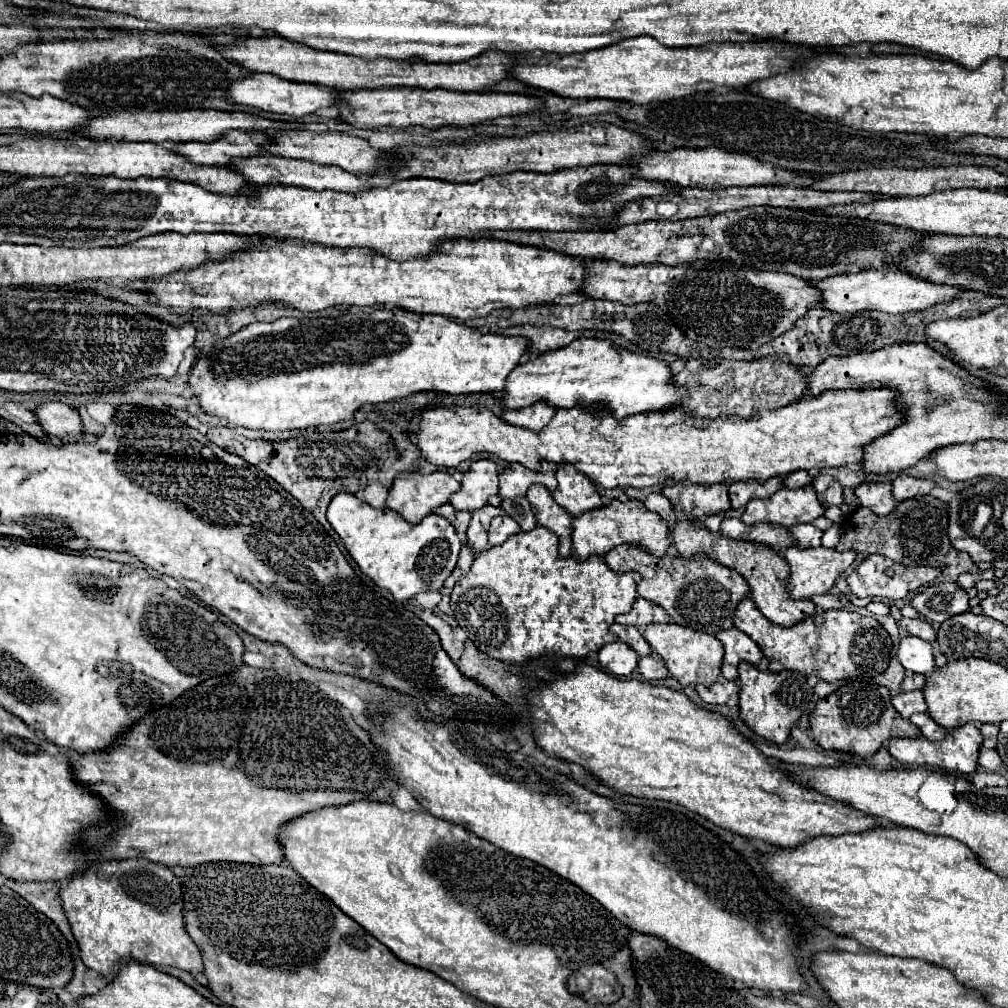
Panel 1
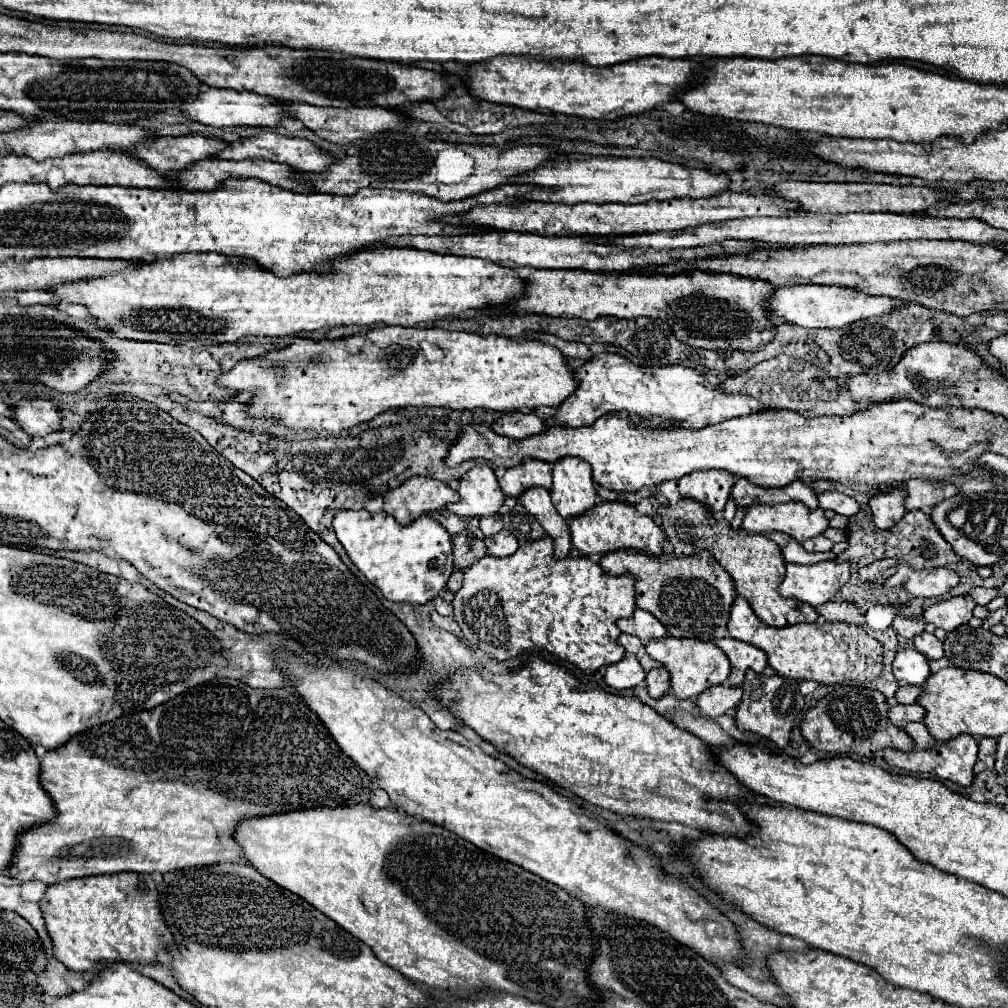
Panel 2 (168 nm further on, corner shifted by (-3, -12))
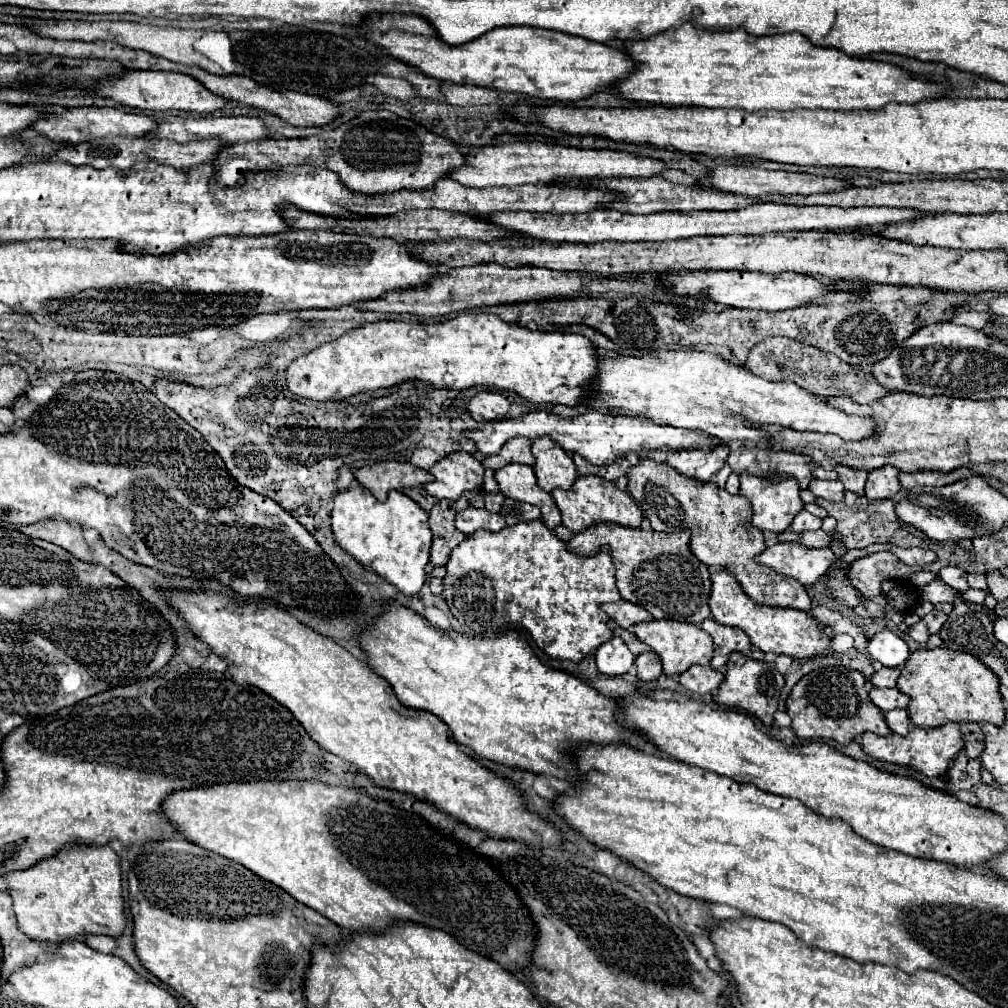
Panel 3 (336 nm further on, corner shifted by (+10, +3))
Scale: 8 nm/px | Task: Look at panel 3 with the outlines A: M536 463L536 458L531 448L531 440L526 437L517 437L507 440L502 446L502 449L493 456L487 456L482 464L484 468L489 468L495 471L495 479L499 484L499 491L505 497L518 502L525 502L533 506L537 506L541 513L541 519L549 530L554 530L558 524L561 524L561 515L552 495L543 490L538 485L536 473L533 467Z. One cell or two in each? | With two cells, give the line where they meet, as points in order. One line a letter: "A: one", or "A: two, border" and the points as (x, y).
A: two, border (532, 467), (526, 463), (512, 462), (495, 471)

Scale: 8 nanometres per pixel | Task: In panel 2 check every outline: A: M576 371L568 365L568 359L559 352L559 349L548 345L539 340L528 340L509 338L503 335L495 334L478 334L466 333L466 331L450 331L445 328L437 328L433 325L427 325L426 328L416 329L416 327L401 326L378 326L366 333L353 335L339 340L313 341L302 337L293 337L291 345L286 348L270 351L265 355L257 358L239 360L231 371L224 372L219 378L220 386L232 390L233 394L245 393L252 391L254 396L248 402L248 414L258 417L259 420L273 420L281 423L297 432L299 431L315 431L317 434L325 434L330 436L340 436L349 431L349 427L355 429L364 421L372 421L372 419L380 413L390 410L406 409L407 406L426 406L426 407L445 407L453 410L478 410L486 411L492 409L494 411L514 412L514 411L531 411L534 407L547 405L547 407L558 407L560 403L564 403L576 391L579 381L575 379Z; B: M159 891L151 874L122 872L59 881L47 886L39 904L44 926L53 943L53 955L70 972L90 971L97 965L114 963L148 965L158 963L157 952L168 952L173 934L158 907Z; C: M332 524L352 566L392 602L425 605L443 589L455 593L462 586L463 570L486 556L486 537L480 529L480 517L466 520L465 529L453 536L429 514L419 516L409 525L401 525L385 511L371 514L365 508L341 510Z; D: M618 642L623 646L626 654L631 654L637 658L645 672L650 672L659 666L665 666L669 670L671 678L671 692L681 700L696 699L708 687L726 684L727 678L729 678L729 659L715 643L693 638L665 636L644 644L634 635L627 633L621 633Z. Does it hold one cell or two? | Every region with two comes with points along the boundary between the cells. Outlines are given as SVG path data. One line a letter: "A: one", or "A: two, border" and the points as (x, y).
A: one
B: one
C: two, border (451, 536), (453, 567), (446, 580), (446, 588)
D: two, border (646, 644), (645, 650), (662, 665)

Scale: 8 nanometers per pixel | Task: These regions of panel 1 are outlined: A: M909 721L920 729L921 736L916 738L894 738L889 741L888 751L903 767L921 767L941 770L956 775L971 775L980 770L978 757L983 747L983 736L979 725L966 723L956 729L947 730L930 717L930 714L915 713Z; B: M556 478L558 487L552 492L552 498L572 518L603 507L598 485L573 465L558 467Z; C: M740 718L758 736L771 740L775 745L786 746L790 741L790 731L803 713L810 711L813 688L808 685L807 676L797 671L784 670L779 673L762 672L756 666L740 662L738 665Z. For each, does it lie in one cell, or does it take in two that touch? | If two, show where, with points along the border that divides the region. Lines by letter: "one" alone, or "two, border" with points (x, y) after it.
A: two, border (947, 730), (944, 737), (939, 740), (930, 740), (923, 735), (921, 736)
B: one
C: one

